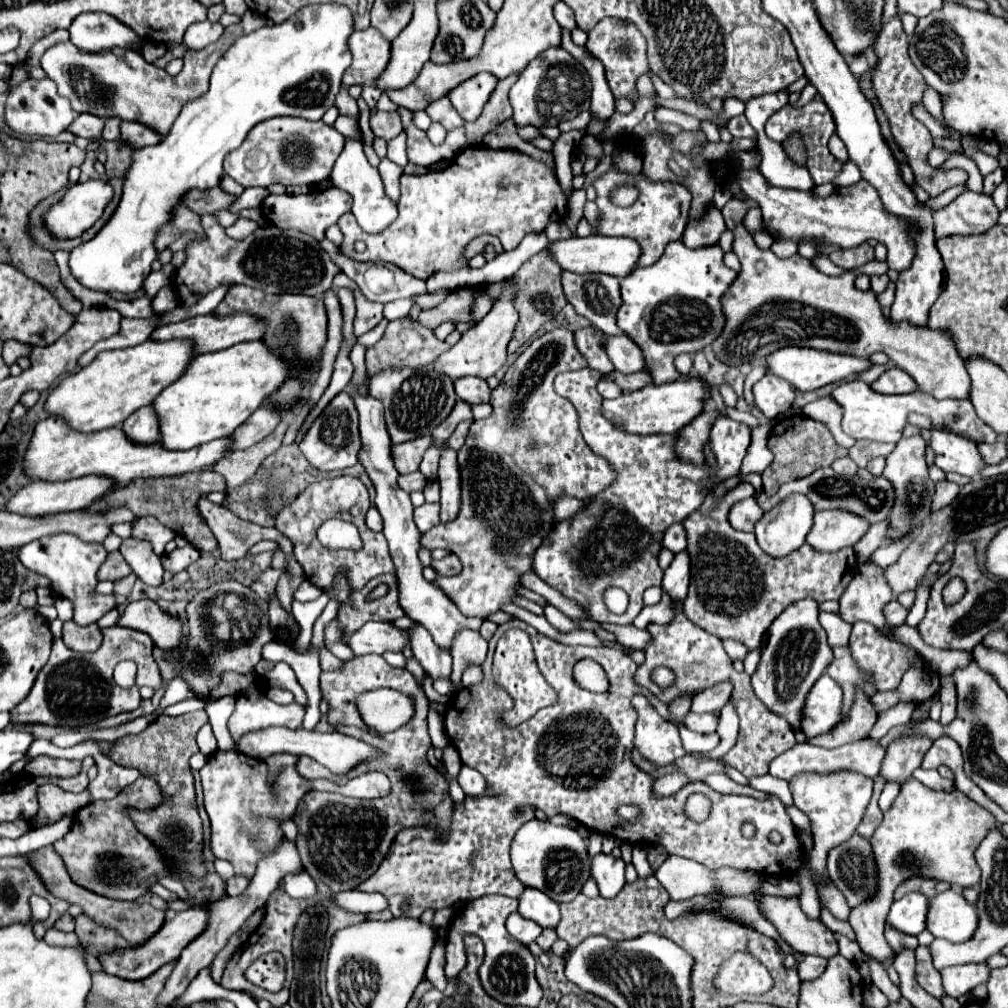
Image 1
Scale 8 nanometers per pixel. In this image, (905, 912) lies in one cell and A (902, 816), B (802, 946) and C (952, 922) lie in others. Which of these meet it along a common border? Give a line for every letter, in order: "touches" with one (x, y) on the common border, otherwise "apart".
A: touches (887, 912)
B: apart
C: touches (926, 912)

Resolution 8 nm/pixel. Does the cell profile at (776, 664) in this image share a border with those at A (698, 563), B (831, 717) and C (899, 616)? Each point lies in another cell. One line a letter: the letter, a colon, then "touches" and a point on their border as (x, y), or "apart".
A: touches (781, 613)
B: touches (806, 699)
C: apart

